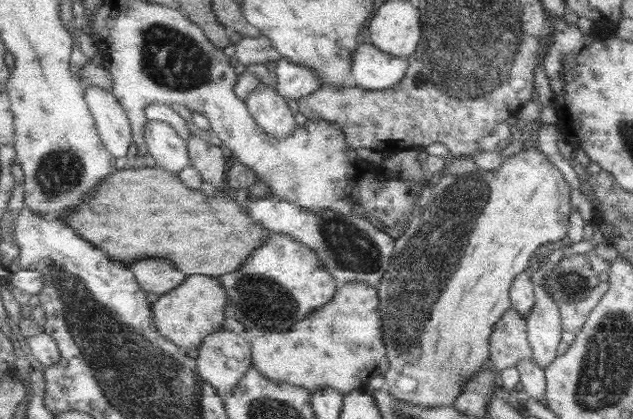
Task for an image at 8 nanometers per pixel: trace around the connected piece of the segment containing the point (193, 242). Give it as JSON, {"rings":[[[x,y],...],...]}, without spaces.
{"rings":[[[159,167],[125,168],[105,178],[103,187],[79,207],[71,219],[63,219],[83,239],[91,239],[98,248],[106,251],[113,259],[133,263],[147,257],[169,259],[177,268],[188,275],[203,274],[220,276],[239,271],[267,240],[270,231],[255,223],[245,205],[228,199],[223,194],[207,197],[203,191],[191,189],[171,171]]]}

